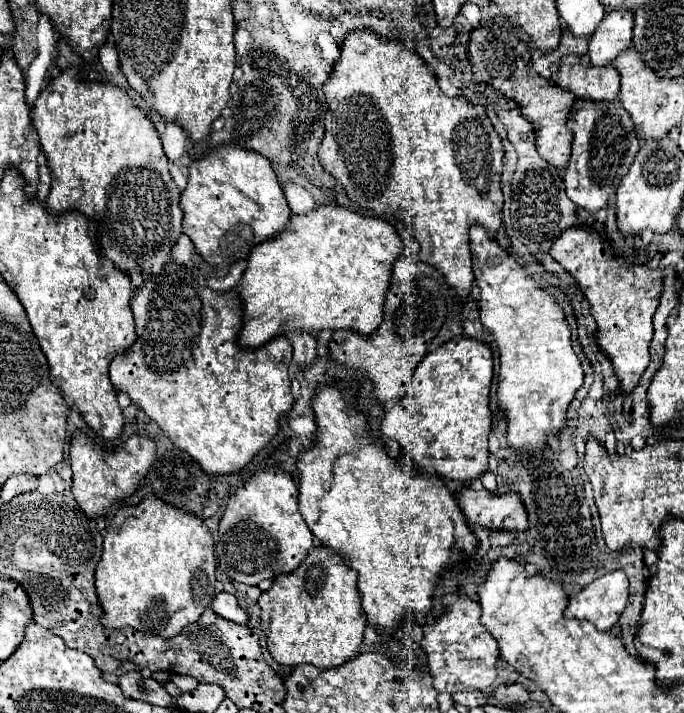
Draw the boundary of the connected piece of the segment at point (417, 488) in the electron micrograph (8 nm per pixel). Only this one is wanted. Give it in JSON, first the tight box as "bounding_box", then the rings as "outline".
{"bounding_box":[296,385,478,631],"outline":[[[318,385],[312,397],[312,409],[318,425],[316,443],[302,451],[296,461],[300,471],[300,513],[314,537],[344,555],[344,561],[358,571],[358,593],[368,623],[376,625],[378,631],[398,629],[408,609],[430,611],[436,575],[440,575],[450,561],[472,555],[478,541],[444,481],[438,475],[424,477],[418,471],[404,471],[402,463],[392,459],[386,447],[372,439],[366,413],[356,409],[352,397],[346,397],[332,385]]]}

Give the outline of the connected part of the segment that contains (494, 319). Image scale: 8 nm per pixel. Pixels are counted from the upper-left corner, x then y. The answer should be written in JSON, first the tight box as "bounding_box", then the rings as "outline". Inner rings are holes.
{"bounding_box":[470,225,584,453],"outline":[[[480,225],[470,227],[470,251],[472,251],[472,269],[480,285],[480,321],[490,333],[500,351],[500,383],[498,383],[498,405],[506,411],[508,417],[508,443],[518,453],[538,451],[546,447],[546,437],[558,435],[566,421],[566,409],[574,399],[576,391],[582,385],[584,373],[580,361],[570,345],[570,327],[566,323],[566,313],[554,299],[546,293],[538,281],[524,273],[522,265],[504,251],[496,237]]]}

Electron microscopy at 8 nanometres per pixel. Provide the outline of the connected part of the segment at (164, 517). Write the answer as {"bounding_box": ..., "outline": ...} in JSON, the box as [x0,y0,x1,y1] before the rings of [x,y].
{"bounding_box":[96,495,216,637],"outline":[[[146,495],[138,505],[124,505],[116,511],[114,519],[106,527],[104,553],[96,567],[96,591],[104,609],[106,627],[122,629],[132,627],[136,631],[172,637],[178,635],[188,623],[194,623],[216,595],[216,557],[214,539],[206,523],[180,507],[174,507],[158,495]]]}

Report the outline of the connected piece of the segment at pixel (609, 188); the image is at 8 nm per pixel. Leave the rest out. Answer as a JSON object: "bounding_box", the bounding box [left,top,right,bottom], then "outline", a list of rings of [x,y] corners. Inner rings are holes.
{"bounding_box":[564,99,638,213],"outline":[[[576,99],[568,127],[574,131],[574,143],[572,157],[564,171],[566,195],[582,209],[596,213],[610,203],[610,197],[616,193],[616,187],[628,173],[628,167],[638,153],[638,135],[628,111],[618,99],[606,103]]]}

